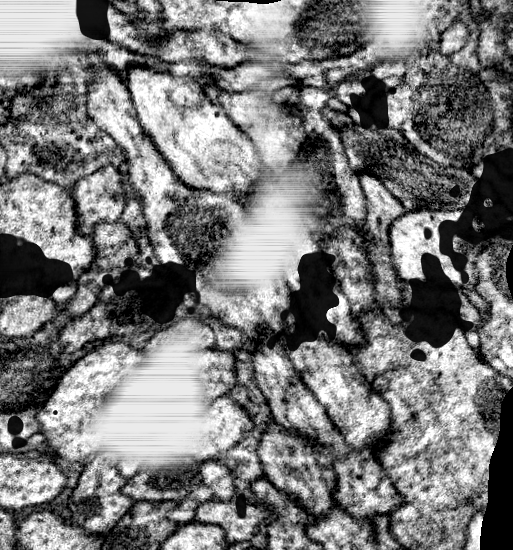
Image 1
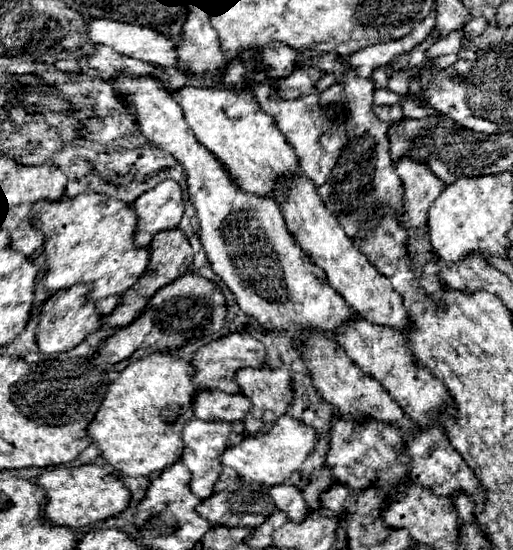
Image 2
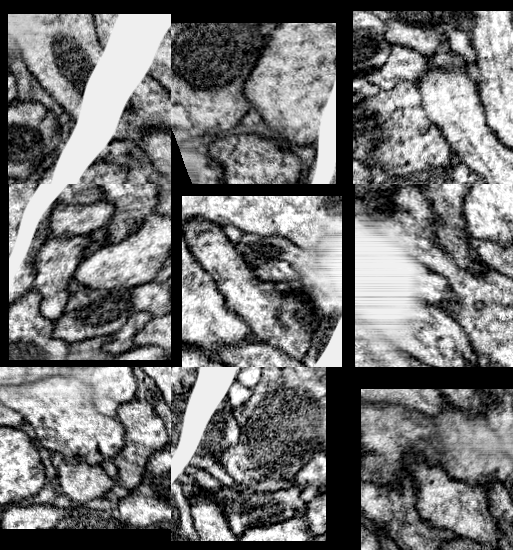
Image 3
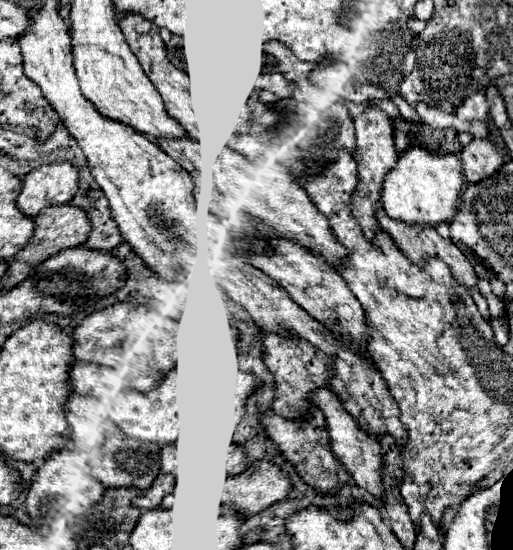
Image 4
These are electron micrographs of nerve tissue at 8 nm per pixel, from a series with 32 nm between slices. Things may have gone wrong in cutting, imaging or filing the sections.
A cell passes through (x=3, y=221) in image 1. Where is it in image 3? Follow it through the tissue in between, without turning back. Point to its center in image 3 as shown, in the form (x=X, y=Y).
(x=57, y=408)

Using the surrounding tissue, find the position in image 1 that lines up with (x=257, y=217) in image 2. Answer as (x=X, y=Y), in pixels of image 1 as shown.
(x=212, y=210)

